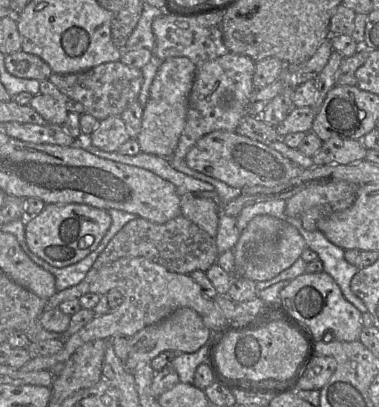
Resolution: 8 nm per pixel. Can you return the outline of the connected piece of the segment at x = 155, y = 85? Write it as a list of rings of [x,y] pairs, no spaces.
[[[186,57],[168,58],[160,64],[143,108],[140,133],[135,138],[142,153],[172,157],[186,124],[189,95],[195,73],[196,65]]]

